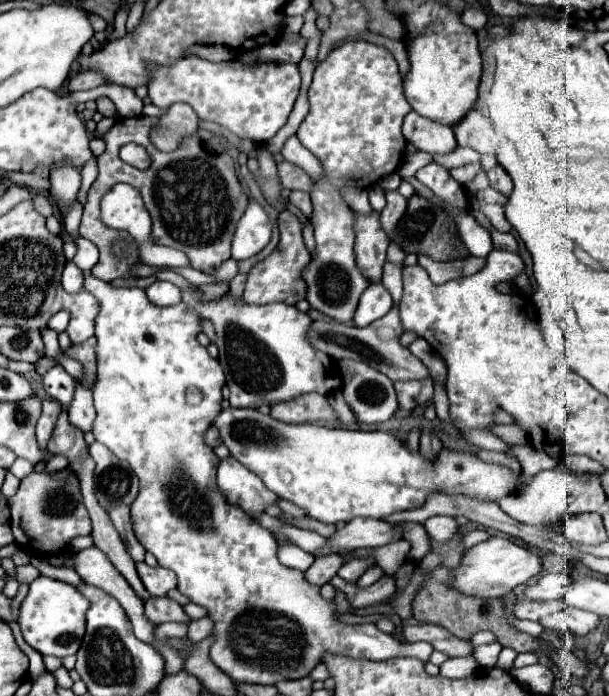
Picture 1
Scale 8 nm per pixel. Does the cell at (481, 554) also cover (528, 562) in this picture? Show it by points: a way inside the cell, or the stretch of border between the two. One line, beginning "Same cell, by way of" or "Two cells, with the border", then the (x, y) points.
Same cell, by way of (504, 554)

